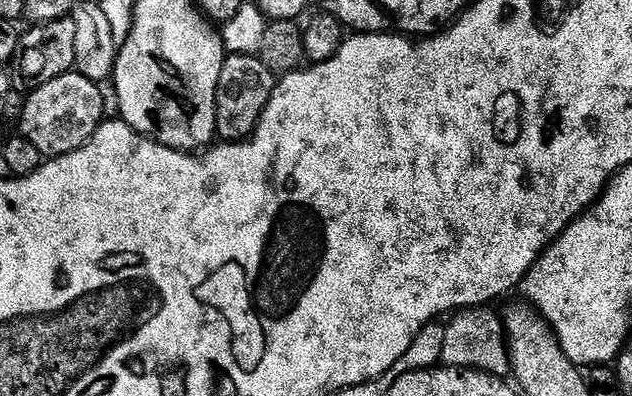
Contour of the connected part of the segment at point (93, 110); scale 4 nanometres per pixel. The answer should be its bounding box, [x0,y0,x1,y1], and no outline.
[18,73,105,159]

